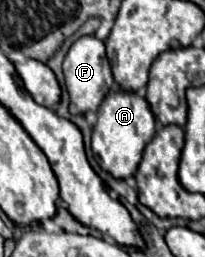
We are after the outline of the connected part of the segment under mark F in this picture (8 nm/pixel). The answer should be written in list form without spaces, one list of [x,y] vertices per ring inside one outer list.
[[[82,36],[70,46],[64,58],[64,84],[70,96],[70,106],[68,106],[70,114],[86,114],[98,110],[100,102],[104,100],[104,94],[108,94],[108,90],[114,88],[114,80],[110,74],[110,64],[102,40],[94,36]]]

